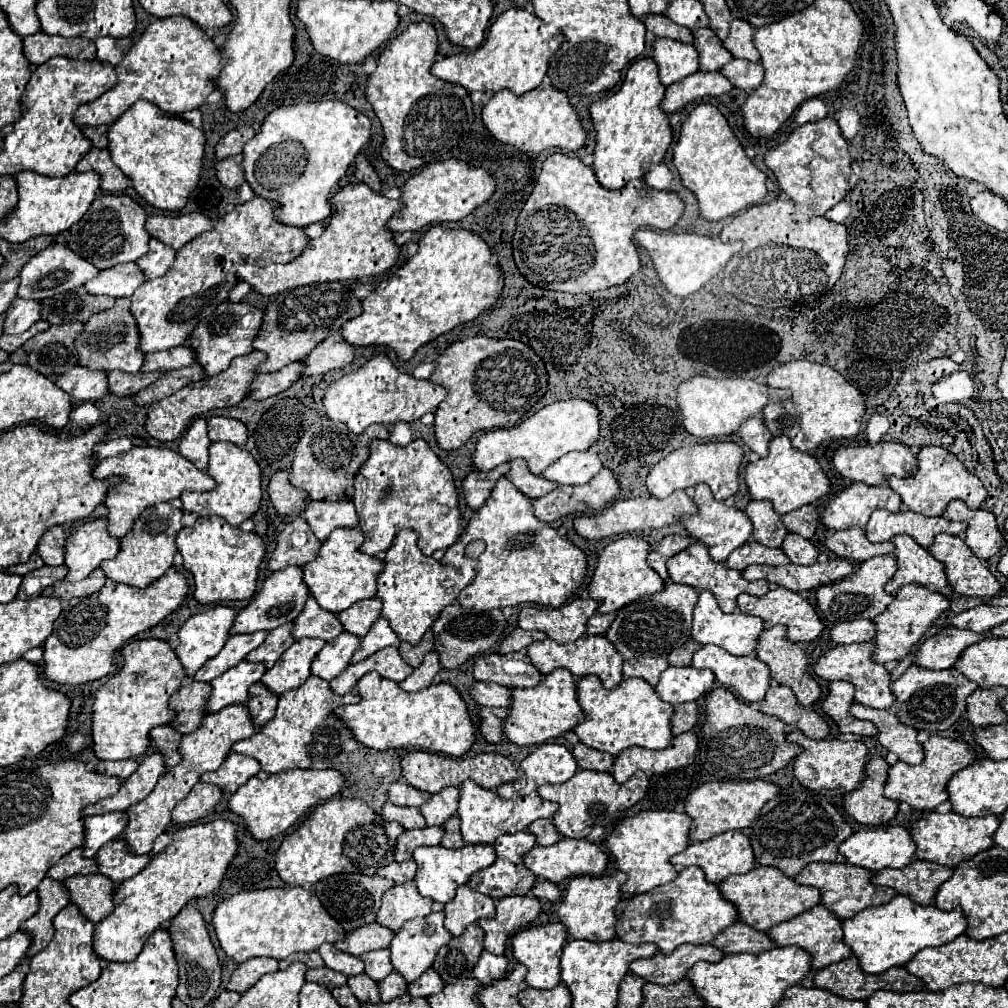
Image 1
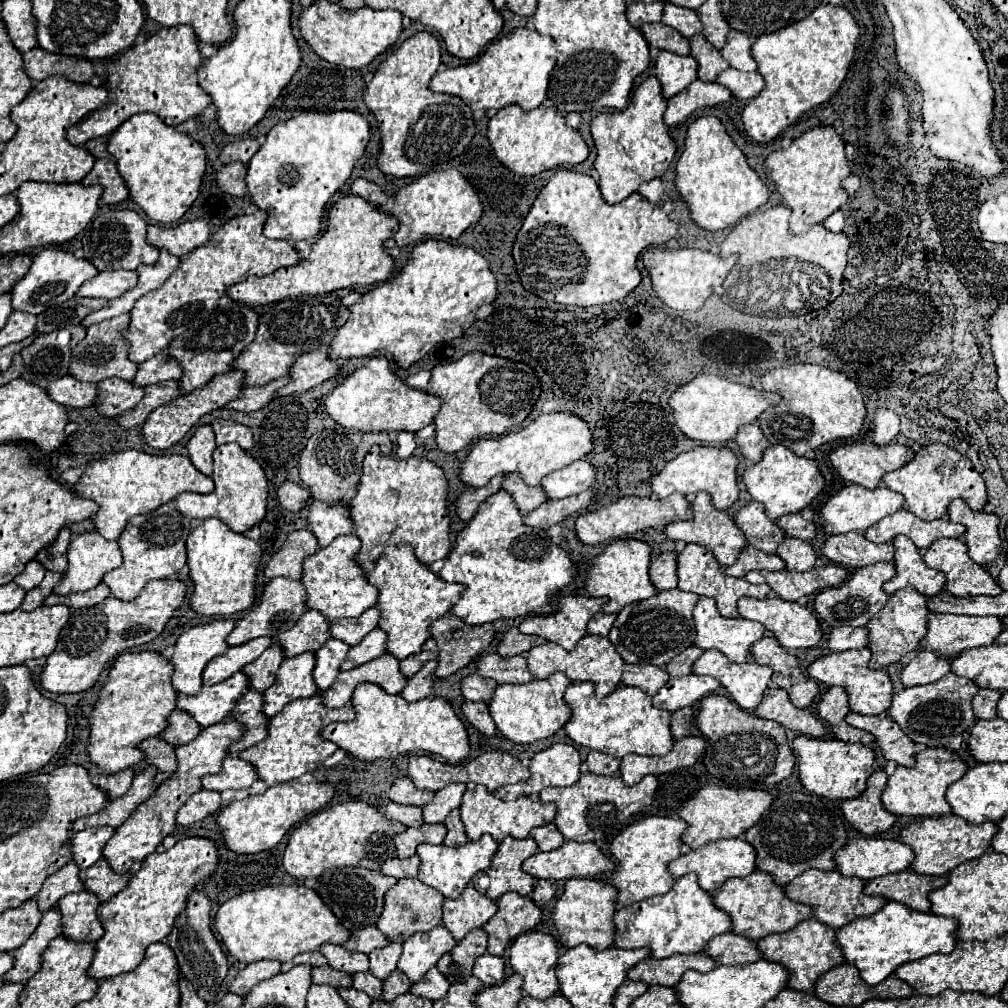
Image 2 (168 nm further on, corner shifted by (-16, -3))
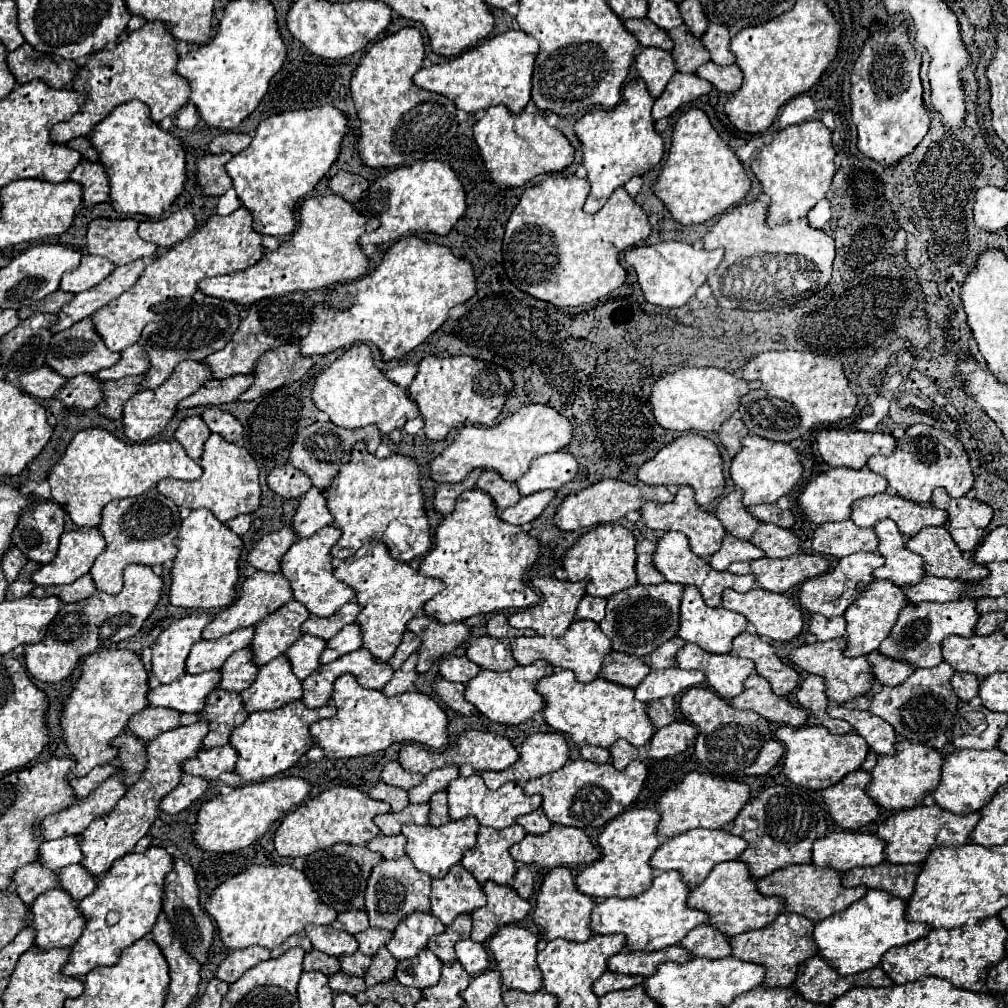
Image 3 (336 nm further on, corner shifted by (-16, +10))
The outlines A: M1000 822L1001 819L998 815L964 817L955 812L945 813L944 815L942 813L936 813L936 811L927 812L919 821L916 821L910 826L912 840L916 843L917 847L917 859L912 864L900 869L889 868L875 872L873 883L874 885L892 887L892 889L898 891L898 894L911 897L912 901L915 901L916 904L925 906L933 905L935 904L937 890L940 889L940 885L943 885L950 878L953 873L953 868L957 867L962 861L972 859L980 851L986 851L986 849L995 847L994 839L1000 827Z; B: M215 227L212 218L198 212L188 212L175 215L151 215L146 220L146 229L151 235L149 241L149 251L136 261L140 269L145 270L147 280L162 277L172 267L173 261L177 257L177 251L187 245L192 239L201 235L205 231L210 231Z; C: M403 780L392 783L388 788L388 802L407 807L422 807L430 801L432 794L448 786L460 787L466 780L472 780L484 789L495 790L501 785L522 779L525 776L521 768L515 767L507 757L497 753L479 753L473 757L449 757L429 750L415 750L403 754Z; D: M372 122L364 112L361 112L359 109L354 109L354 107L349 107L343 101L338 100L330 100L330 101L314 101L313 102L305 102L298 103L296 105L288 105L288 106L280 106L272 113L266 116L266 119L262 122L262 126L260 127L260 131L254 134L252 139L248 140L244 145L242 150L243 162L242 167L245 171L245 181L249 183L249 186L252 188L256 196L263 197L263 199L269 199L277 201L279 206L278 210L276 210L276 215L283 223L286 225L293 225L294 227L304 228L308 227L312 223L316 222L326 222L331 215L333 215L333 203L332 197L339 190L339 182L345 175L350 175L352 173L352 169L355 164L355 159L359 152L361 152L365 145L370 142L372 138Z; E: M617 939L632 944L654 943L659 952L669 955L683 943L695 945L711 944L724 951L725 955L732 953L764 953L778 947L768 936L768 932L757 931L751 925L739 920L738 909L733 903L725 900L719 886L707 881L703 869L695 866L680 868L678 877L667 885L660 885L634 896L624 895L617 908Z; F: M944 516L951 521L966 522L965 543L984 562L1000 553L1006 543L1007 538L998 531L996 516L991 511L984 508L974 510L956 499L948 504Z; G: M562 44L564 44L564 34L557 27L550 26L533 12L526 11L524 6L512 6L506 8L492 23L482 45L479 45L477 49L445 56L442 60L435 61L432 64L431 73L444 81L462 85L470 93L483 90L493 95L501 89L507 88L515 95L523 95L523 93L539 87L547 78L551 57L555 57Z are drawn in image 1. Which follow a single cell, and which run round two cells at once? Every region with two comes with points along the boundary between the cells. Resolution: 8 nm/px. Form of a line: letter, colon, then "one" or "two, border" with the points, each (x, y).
A: two, border (917, 858), (934, 860), (952, 868)
B: two, border (151, 238), (159, 238), (176, 251)
C: two, border (403, 780), (417, 788), (431, 794)
D: one
E: two, border (739, 920), (724, 928), (713, 939), (711, 944)
F: one
G: one

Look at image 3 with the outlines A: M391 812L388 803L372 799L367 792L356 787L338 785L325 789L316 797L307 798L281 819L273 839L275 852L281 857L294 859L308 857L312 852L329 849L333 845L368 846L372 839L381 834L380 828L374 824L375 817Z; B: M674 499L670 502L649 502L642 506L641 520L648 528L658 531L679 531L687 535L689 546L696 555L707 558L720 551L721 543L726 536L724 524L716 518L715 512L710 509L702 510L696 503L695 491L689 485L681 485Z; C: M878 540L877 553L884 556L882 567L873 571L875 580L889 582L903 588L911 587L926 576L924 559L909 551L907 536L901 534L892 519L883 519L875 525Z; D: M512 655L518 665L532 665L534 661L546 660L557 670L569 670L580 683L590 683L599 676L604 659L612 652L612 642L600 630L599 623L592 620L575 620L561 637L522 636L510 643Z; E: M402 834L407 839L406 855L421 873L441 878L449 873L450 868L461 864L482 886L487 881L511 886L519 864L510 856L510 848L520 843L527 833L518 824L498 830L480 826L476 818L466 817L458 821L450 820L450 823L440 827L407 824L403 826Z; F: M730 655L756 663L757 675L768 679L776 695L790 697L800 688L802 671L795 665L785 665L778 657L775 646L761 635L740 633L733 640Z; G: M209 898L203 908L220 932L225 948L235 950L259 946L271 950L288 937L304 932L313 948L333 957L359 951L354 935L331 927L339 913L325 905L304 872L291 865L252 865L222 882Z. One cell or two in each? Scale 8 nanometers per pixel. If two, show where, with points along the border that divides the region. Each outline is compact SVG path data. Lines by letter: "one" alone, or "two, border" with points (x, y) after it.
A: one
B: one
C: one
D: one
E: two, border (481, 826), (477, 831), (475, 845), (461, 857), (460, 863)
F: one
G: two, border (330, 926), (310, 924), (304, 931)

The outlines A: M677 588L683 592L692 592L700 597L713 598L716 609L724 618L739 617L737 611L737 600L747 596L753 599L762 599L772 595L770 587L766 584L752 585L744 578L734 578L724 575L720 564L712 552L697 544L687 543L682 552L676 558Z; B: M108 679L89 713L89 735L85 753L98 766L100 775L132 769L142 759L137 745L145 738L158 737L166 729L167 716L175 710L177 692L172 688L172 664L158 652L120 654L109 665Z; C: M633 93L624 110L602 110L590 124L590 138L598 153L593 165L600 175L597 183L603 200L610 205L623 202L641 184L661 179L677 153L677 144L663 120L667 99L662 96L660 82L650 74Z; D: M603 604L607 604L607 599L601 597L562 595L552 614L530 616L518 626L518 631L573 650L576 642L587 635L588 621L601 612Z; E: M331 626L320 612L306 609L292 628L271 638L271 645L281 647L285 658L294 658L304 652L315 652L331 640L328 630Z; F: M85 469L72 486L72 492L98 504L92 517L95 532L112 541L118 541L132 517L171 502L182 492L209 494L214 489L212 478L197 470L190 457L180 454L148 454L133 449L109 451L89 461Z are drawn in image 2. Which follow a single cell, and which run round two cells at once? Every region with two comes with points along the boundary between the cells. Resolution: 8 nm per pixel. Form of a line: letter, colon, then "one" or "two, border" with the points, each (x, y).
A: one
B: one
C: one
D: one
E: one
F: one

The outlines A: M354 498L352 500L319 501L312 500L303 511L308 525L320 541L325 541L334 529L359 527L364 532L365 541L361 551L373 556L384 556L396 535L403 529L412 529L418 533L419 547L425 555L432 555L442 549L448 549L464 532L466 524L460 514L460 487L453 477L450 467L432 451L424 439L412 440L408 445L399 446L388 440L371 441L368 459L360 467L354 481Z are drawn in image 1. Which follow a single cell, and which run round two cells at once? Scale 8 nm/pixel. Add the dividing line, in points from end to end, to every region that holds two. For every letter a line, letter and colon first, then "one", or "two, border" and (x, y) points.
A: two, border (351, 500), (357, 514), (359, 526)

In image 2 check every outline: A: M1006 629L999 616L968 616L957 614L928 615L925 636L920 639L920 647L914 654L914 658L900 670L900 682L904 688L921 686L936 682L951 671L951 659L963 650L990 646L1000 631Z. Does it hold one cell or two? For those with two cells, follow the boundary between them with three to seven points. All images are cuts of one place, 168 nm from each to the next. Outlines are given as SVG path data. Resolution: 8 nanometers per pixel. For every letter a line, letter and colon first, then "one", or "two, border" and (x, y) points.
A: two, border (921, 649), (933, 651), (944, 658), (950, 659)

